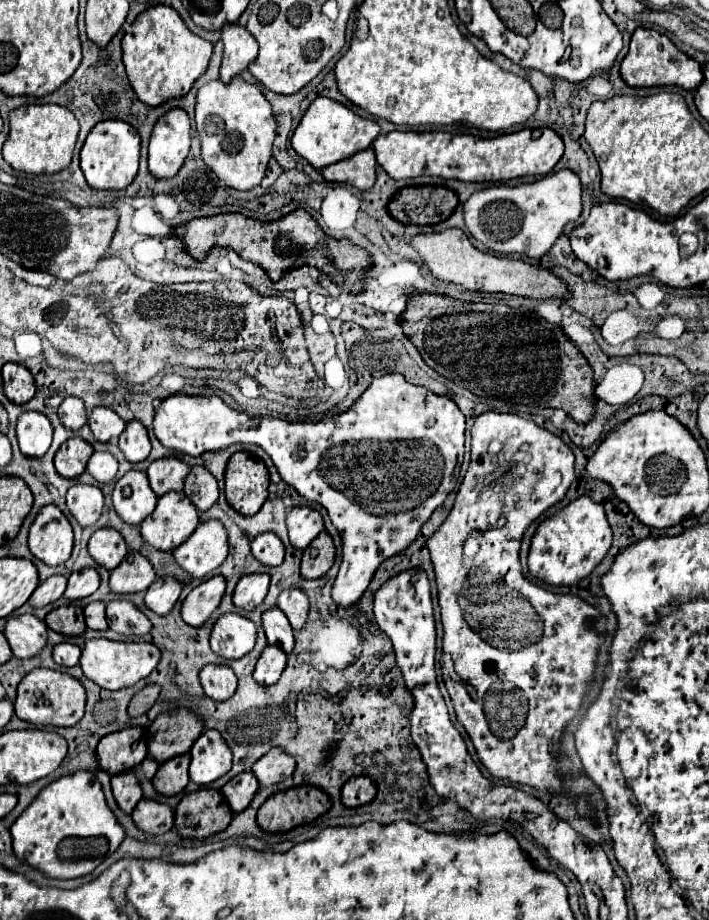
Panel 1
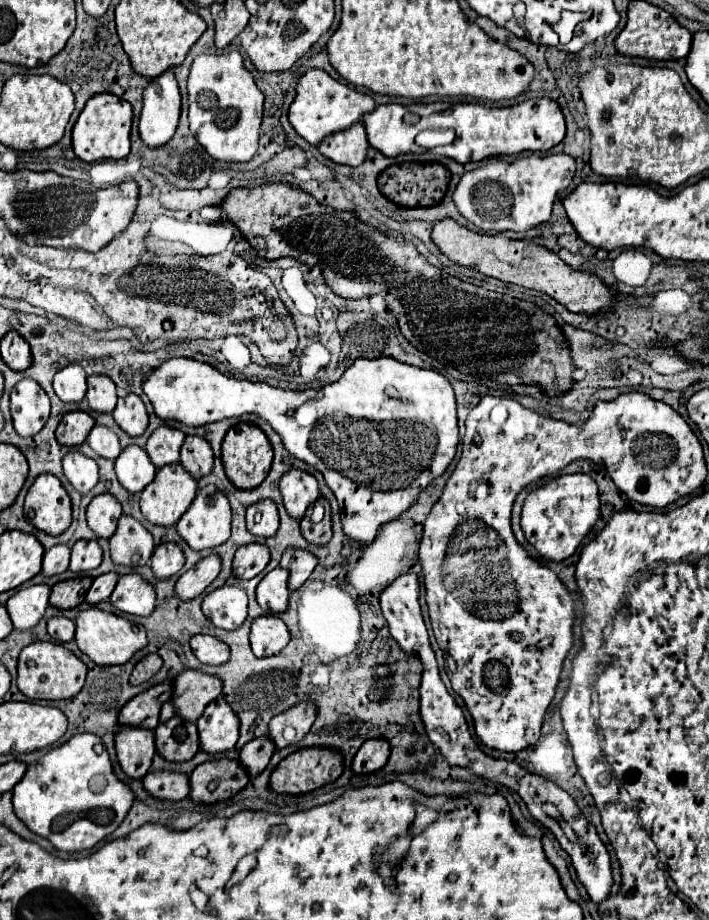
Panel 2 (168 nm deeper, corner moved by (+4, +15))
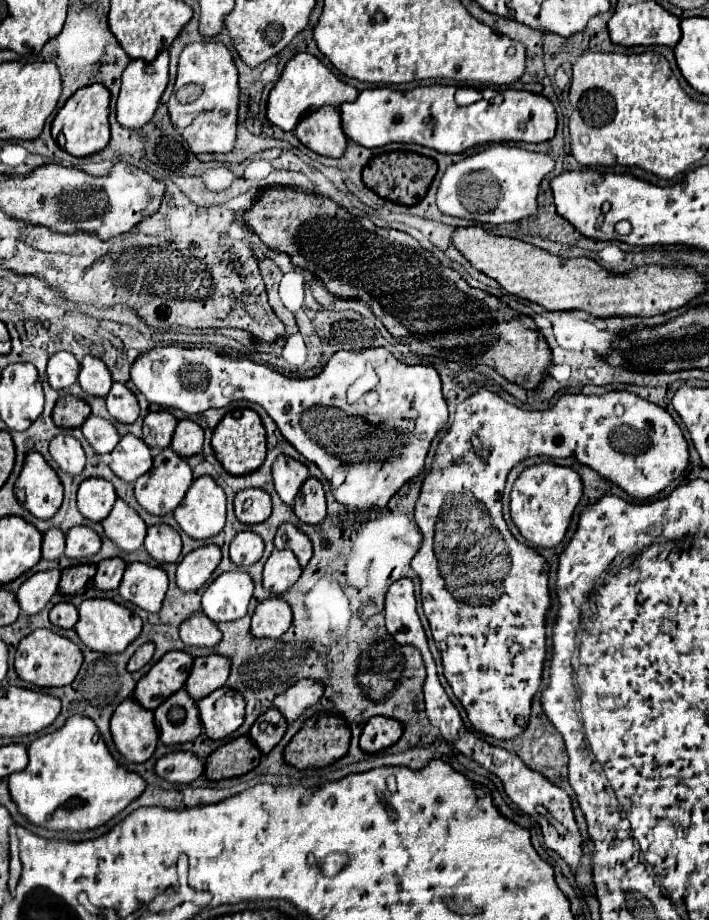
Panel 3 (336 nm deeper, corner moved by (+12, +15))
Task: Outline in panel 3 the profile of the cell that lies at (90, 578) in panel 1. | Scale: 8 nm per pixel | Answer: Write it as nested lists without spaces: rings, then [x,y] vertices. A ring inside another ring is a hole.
[[[73,526],[67,532],[67,546],[65,556],[69,558],[87,558],[97,554],[101,548],[99,534],[89,526]]]

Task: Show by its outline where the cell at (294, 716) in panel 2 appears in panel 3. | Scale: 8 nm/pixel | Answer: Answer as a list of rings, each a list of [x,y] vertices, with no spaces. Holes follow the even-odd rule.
[[[299,680],[291,688],[287,688],[287,692],[279,694],[273,700],[273,704],[281,710],[281,714],[287,718],[287,722],[295,722],[297,716],[305,708],[313,706],[321,696],[323,696],[323,684],[319,684],[315,680]]]

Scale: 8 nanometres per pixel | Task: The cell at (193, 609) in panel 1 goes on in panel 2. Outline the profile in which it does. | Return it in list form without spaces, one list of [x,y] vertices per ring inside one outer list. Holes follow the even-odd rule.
[[[207,556],[199,560],[191,570],[187,570],[175,584],[175,594],[181,596],[181,600],[193,600],[197,598],[219,574],[221,560],[219,556]]]

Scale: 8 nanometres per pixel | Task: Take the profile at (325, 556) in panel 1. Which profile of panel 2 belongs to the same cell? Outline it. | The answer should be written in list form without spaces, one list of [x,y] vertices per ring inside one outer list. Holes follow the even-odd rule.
[[[319,498],[317,502],[325,508],[325,518],[321,522],[313,524],[311,522],[311,510],[313,508],[309,508],[301,520],[301,534],[307,542],[311,542],[315,546],[325,546],[331,540],[331,508],[329,508],[329,502],[323,498]]]

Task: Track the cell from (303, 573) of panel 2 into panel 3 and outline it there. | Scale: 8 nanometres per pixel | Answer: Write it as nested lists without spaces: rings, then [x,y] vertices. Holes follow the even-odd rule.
[[[285,522],[279,526],[277,534],[275,534],[275,548],[289,548],[293,550],[293,554],[299,558],[301,566],[307,566],[307,562],[311,560],[311,540],[305,532],[301,532],[297,526]]]

